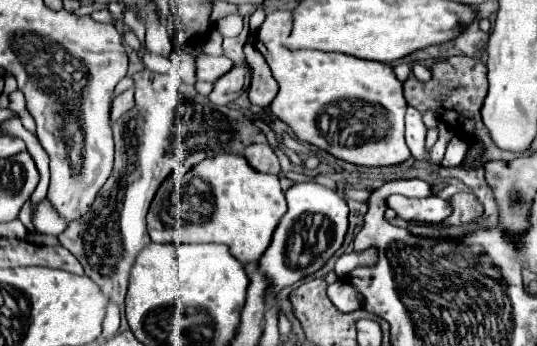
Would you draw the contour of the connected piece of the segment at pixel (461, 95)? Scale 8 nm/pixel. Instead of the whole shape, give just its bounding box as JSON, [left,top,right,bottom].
[403,56,521,166]

